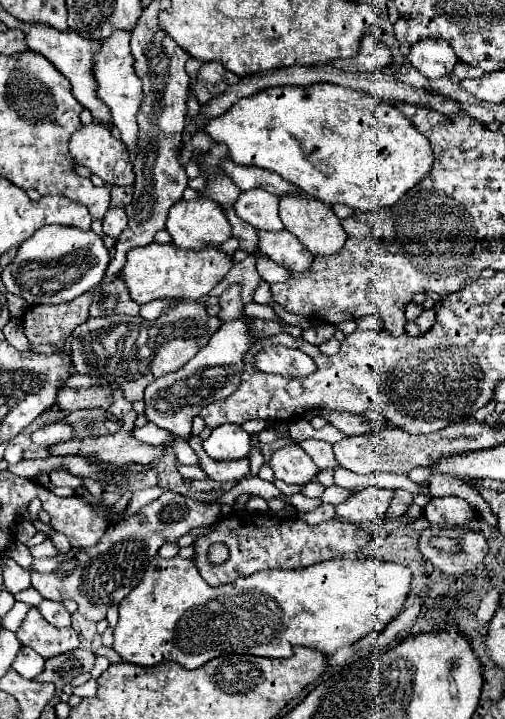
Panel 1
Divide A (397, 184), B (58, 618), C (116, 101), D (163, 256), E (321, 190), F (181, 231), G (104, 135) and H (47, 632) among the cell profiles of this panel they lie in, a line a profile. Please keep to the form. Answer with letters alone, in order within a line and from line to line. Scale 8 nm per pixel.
A E
B
C
D
F
G
H

